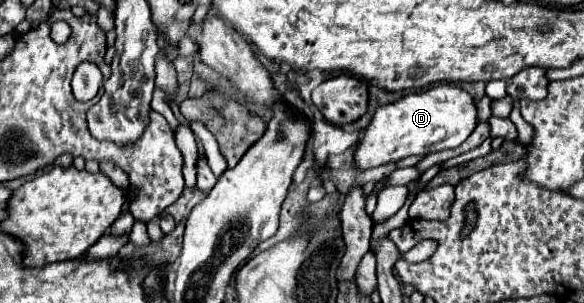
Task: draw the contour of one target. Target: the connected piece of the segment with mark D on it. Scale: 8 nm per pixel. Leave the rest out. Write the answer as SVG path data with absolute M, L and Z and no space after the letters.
M440 83L424 93L410 93L390 105L378 107L374 119L366 127L364 139L358 143L354 161L360 169L378 167L400 161L408 155L428 155L452 149L464 143L478 125L474 97L454 83Z

